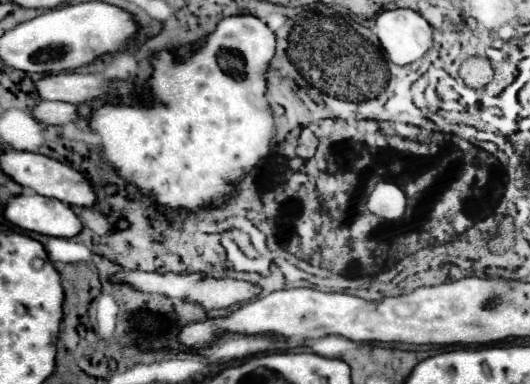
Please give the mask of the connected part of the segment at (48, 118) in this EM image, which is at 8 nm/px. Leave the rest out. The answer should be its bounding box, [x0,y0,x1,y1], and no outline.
[34,102,78,124]

